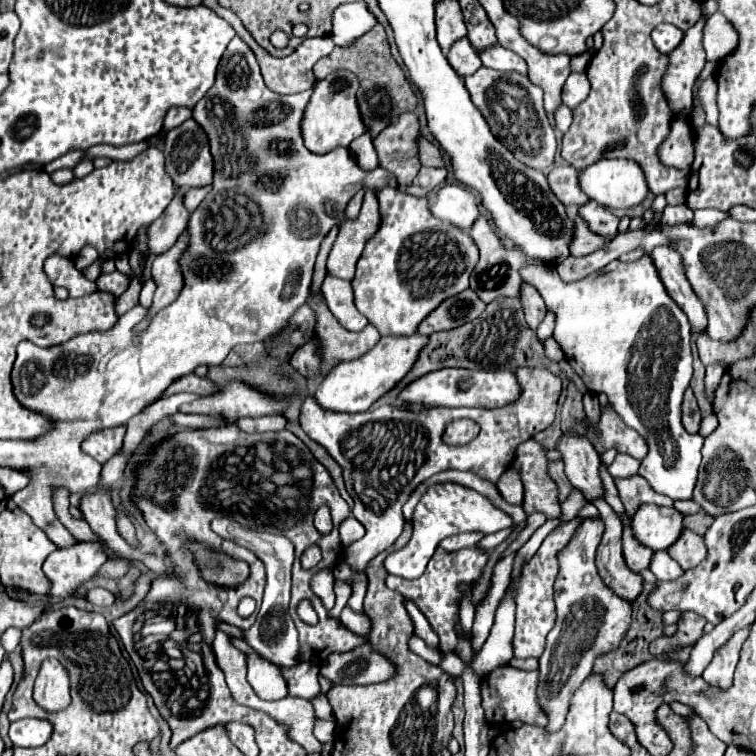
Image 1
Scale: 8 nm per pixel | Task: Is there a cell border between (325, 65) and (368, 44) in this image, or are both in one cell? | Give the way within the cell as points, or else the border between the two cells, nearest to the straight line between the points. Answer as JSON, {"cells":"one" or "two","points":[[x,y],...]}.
{"cells":"one","points":[[349,63]]}

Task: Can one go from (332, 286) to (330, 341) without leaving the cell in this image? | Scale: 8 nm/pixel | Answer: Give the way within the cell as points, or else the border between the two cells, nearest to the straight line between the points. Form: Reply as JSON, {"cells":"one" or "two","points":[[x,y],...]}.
{"cells":"two","points":[[321,293],[333,317],[347,331],[363,331],[369,324]]}

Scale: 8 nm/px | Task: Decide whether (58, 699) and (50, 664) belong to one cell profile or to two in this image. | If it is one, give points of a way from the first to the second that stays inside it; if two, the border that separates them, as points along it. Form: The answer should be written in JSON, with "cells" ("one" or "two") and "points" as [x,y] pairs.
{"cells":"one","points":[[49,682]]}

